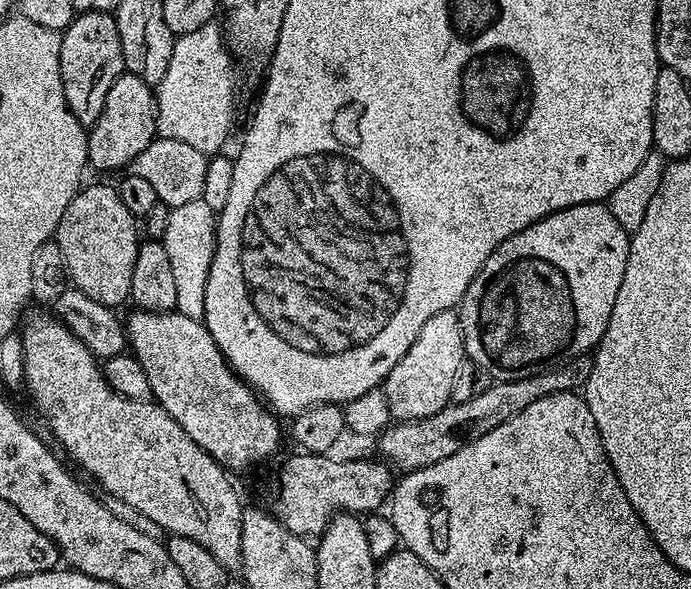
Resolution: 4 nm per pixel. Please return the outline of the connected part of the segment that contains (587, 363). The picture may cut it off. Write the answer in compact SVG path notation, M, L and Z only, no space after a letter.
M588 354L575 356L570 361L560 362L552 367L556 366L557 368L552 368L549 372L537 371L526 378L496 380L486 390L482 390L482 394L470 398L470 402L458 402L457 404L450 402L442 410L438 410L438 414L430 414L430 418L393 423L379 433L381 452L379 455L393 469L399 470L401 473L413 472L430 466L434 462L442 462L442 458L450 458L450 454L462 450L462 446L482 438L482 434L490 434L490 430L502 426L502 422L514 418L514 414L518 414L522 410L526 410L526 406L530 406L530 402L538 402L538 398L546 398L550 394L576 392L583 389L584 384L590 378L592 356Z

